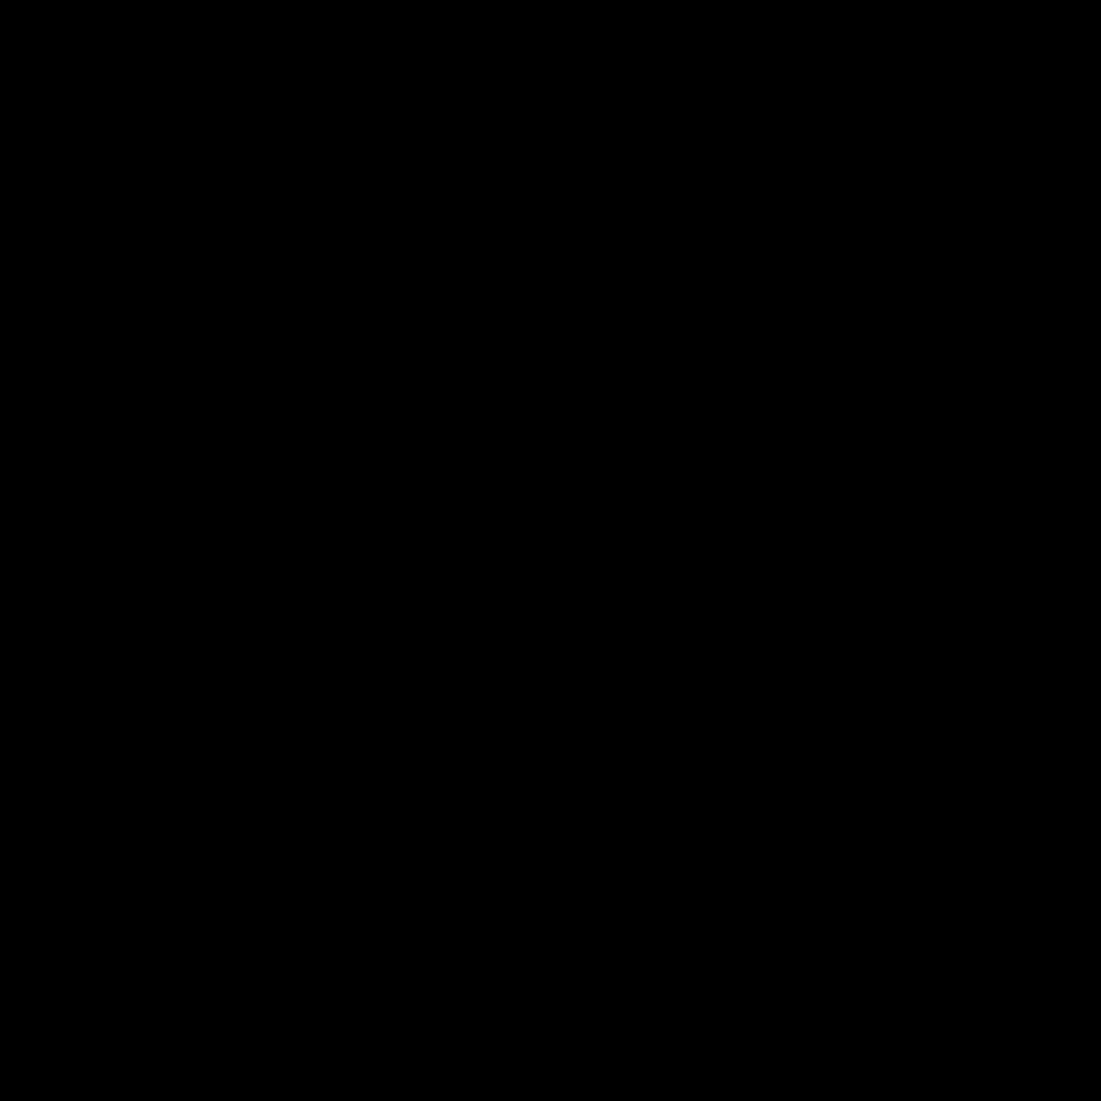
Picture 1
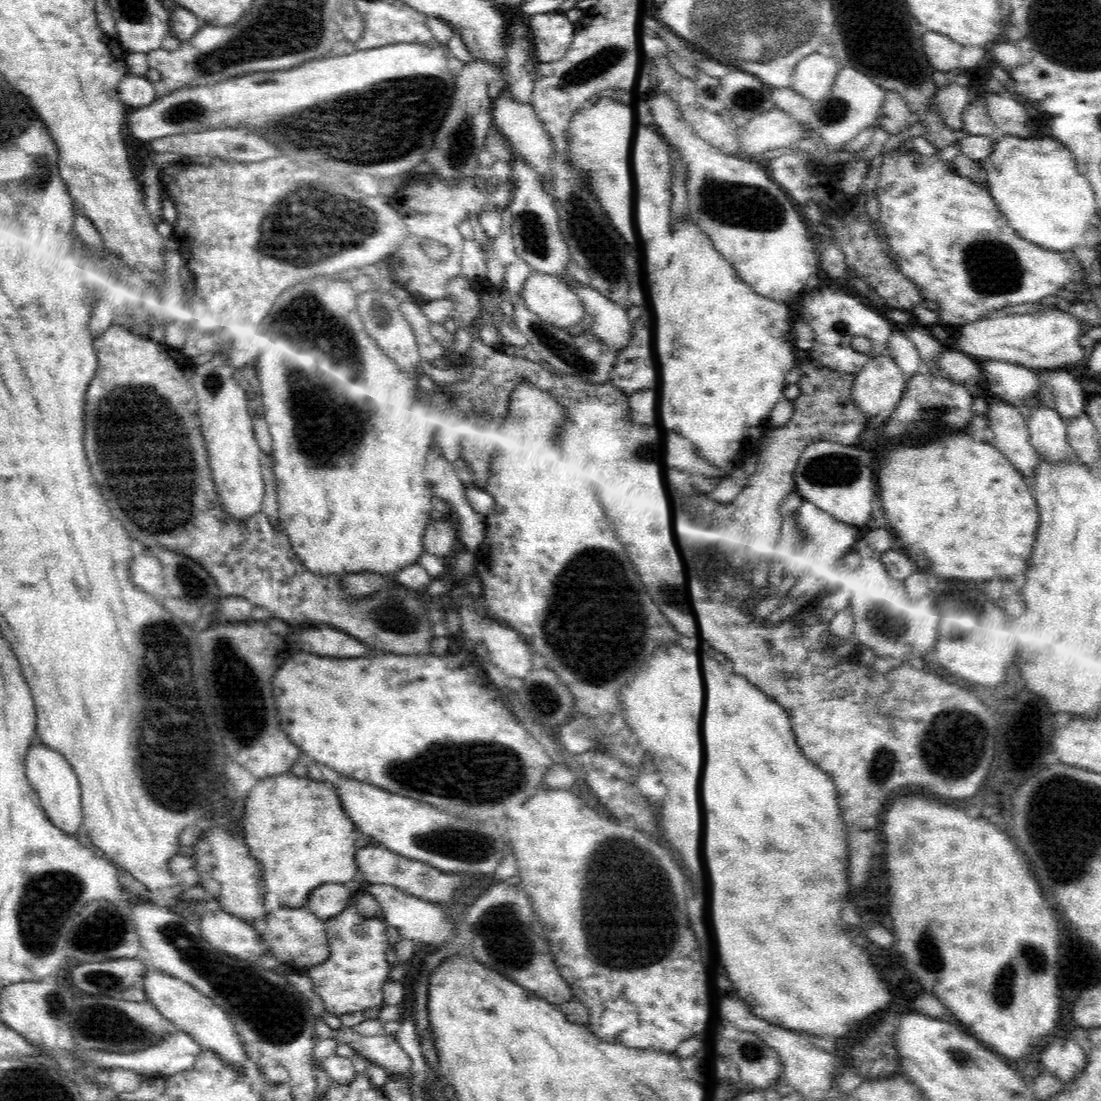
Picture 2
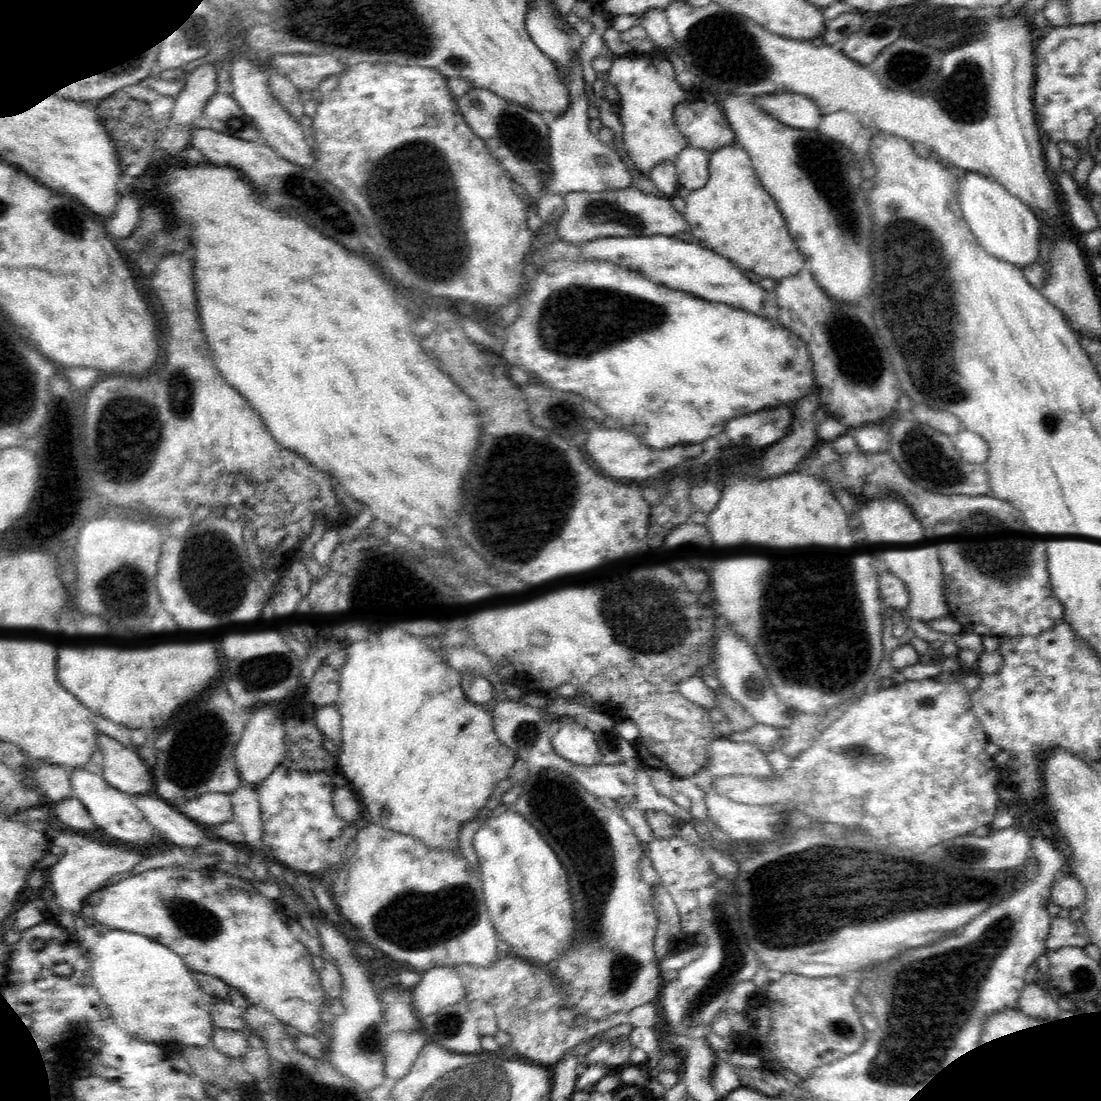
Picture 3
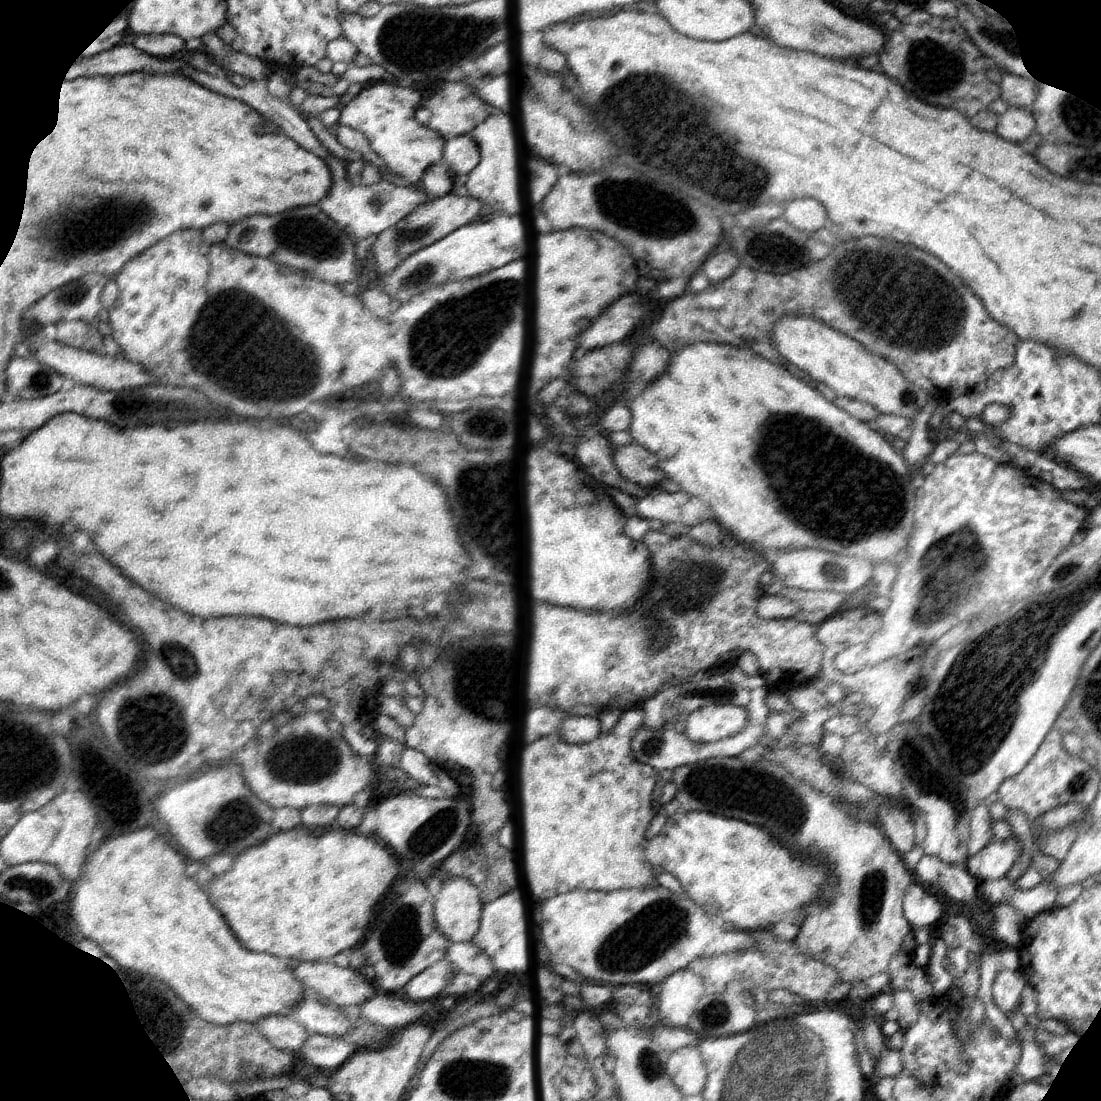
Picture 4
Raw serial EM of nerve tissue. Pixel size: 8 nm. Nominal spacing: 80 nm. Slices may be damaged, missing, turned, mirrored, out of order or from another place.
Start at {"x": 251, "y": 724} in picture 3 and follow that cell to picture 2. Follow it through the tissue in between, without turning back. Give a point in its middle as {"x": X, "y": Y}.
{"x": 879, "y": 386}

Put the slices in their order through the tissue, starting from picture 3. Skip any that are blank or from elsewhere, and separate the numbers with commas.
3, 4, 2

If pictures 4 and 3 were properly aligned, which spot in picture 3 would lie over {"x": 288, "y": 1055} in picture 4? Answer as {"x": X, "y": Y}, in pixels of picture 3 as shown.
{"x": 40, "y": 794}

